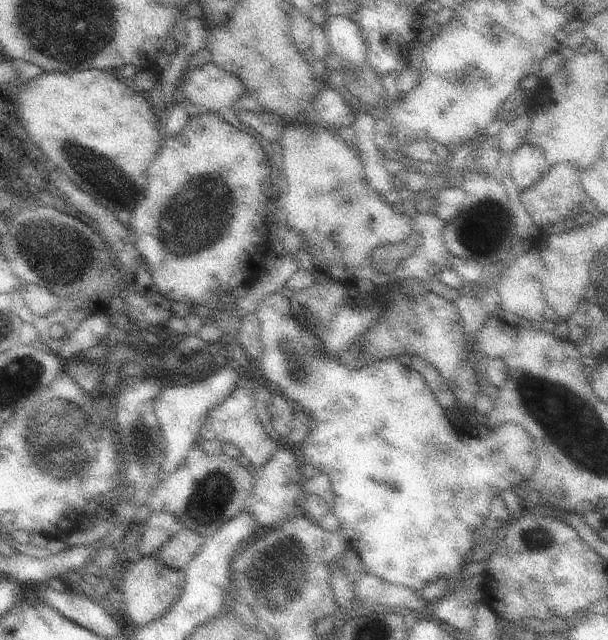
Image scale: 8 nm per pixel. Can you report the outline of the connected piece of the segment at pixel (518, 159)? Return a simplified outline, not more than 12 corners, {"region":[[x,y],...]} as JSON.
{"region":[[524,142],[510,160],[510,188],[536,186],[550,164]]}

